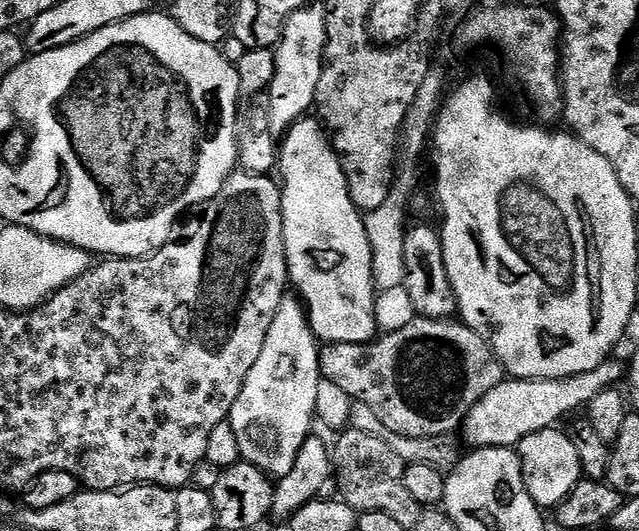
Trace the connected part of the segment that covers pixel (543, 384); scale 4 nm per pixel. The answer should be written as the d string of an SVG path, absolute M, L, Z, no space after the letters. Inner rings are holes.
M504 378L462 420L461 435L472 448L510 447L514 448L529 433L537 433L546 427L555 427L559 415L567 415L571 409L564 405L564 380L561 379L512 379Z

